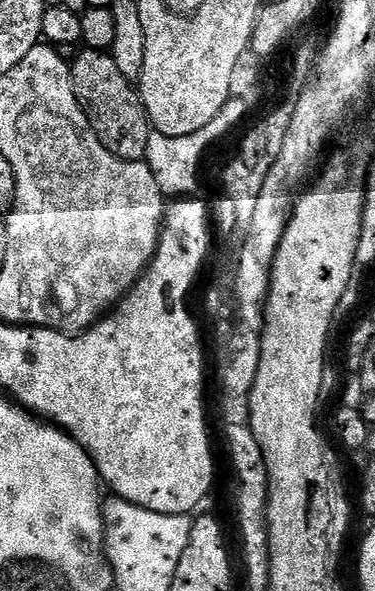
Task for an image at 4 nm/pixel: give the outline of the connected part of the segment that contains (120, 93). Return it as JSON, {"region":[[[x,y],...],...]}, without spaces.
{"region":[[[84,49],[72,61],[70,68],[75,96],[103,146],[116,157],[127,161],[142,161],[153,127],[134,83],[124,78],[113,56],[106,51]]]}

